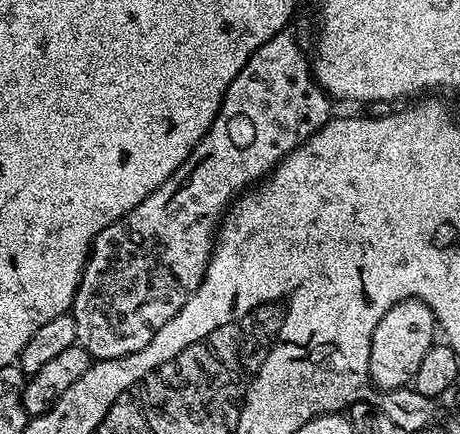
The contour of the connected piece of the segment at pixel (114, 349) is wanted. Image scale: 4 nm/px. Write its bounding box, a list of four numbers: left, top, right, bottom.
[71,29,331,360]

